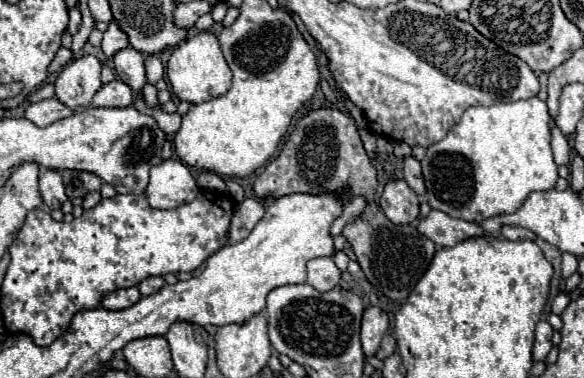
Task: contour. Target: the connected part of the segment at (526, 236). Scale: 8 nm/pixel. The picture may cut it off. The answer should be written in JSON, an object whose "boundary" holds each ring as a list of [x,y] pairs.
{"boundary":[[[503,226],[503,228],[501,228],[501,234],[503,234],[507,240],[535,240],[535,238],[537,238],[531,230],[521,228],[521,226]]]}

